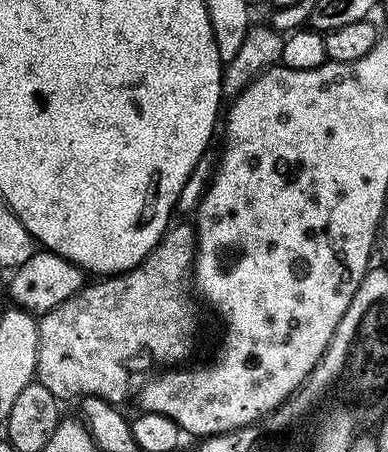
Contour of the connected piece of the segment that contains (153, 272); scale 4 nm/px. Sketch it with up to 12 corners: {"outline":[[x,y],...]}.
{"outline":[[196,230],[38,320],[36,380],[123,405],[196,348]]}

